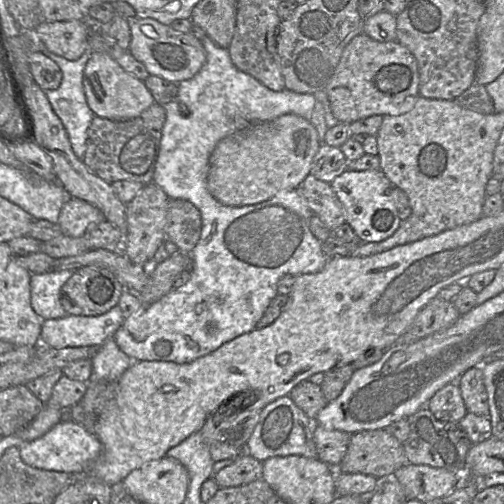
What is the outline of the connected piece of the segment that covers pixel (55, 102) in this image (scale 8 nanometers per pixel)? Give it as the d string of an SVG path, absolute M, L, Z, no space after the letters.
M35 29L24 30L24 37L28 38L28 55L30 52L39 51L52 59L62 71L62 81L59 87L54 90L44 90L44 92L53 111L59 117L63 126L65 127L74 153L80 160L83 160L86 151L88 128L93 117L95 116L86 102L83 88L83 72L90 54L92 54L94 51L92 51L90 47L87 47L79 59L67 60L57 54L48 51L36 33Z

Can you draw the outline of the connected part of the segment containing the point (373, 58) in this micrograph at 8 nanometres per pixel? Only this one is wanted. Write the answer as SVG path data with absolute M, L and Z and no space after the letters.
M361 33L344 47L324 89L338 122L350 124L371 115L400 115L419 96L418 64L410 50L397 40L379 42Z

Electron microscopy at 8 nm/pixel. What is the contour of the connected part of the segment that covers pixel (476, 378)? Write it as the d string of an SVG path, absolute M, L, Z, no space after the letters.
M477 365L465 371L458 378L457 384L467 411L488 417L488 395L483 382L482 366Z

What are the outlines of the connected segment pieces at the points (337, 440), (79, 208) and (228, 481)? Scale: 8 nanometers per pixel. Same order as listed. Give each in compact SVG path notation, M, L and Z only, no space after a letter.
M314 422L313 439L317 449L317 458L337 468L344 458L351 434L340 430L328 430Z
M70 198L61 209L58 224L63 235L77 238L83 237L90 227L105 220L104 214L94 205Z
M242 452L231 465L213 474L220 488L245 485L263 477L263 462Z

